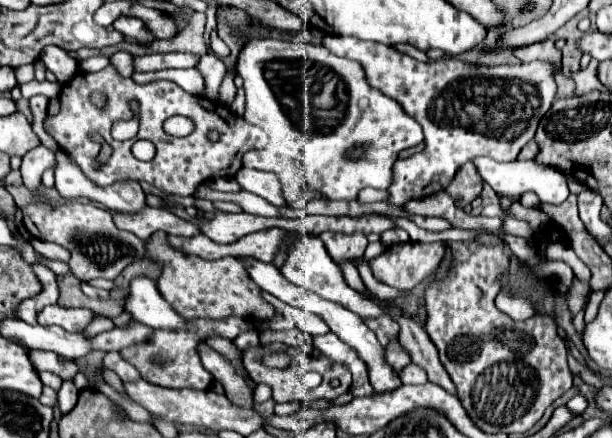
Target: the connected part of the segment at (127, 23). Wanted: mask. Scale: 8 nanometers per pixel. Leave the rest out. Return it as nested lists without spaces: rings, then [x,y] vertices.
[[[121,16],[113,22],[113,28],[121,32],[125,38],[137,38],[141,44],[149,44],[153,40],[151,34],[145,32],[145,22],[143,20],[137,20],[137,18],[127,18],[127,16]]]

